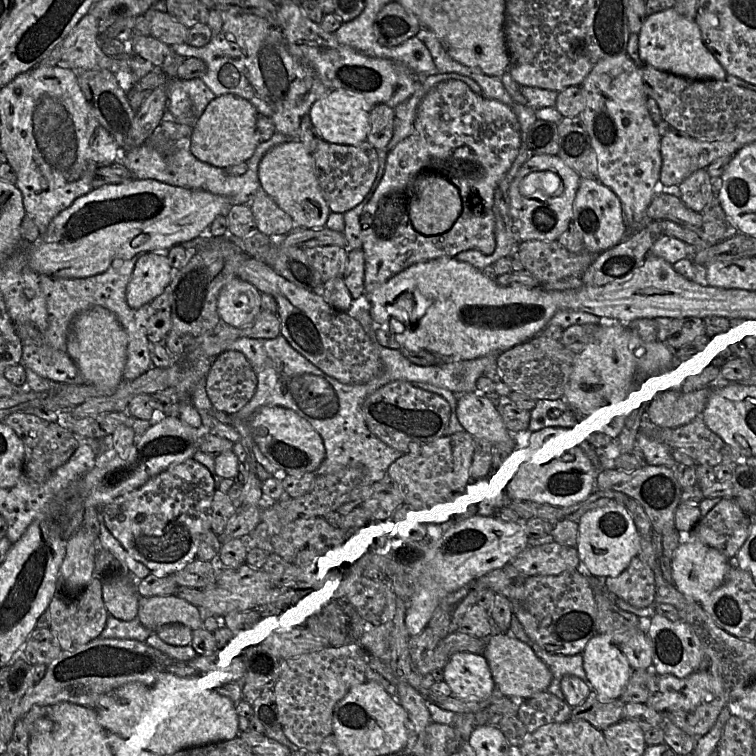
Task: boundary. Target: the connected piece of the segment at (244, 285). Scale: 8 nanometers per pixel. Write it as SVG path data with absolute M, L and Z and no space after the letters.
M235 277L219 293L217 310L220 320L233 327L249 324L262 310L261 294L253 284Z

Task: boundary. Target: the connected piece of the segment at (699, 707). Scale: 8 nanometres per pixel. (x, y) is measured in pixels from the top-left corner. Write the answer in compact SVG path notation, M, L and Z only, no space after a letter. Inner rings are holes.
M695 671L684 678L658 675L657 690L645 704L657 711L664 722L671 722L690 736L699 738L709 731L722 709L725 706L728 708L729 702L717 678L708 672Z

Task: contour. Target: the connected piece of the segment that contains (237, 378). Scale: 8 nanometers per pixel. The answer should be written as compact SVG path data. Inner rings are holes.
M225 350L214 358L204 381L214 408L226 414L235 414L245 407L257 388L253 367L236 350Z

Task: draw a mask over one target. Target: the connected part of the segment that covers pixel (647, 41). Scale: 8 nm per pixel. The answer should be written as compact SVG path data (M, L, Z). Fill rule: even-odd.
M674 8L646 17L639 33L639 56L645 65L691 80L726 80L726 70L703 43L701 32L695 19L682 16Z

